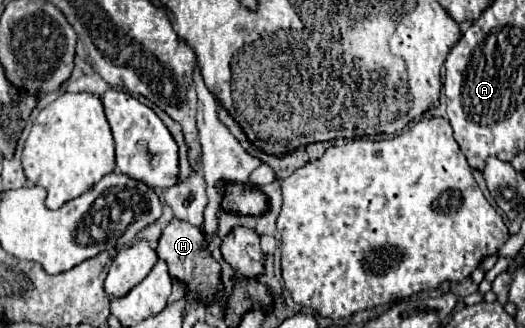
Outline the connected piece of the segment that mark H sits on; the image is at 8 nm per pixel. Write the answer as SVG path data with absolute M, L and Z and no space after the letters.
M171 220L171 224L165 228L159 246L157 246L157 256L167 264L171 278L179 280L185 290L193 290L195 298L199 302L213 302L217 294L223 292L223 282L221 282L221 264L209 254L205 236L201 234L201 228L191 226L189 222L181 220Z

